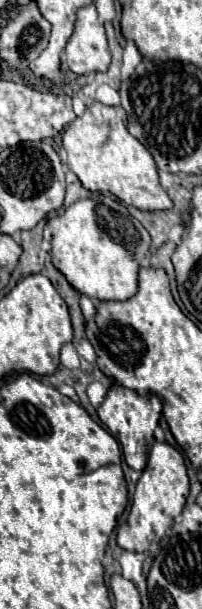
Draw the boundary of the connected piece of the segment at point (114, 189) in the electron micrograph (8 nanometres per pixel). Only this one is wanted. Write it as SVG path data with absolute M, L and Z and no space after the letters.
M94 102L82 116L70 122L62 134L68 154L68 168L90 192L110 192L118 200L138 210L170 210L172 200L158 182L158 168L152 154L128 132L126 112L120 106Z

